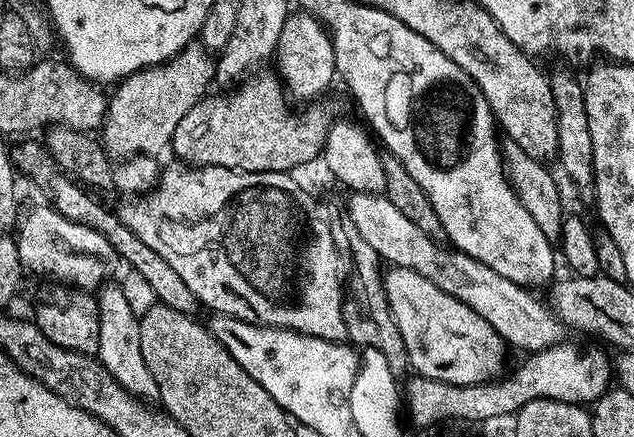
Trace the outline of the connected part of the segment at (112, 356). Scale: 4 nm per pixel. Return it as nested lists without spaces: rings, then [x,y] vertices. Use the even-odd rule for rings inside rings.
[[[106,283],[96,293],[97,309],[99,310],[99,350],[96,358],[109,372],[112,379],[123,390],[136,396],[138,400],[153,402],[157,400],[155,378],[151,378],[151,370],[147,370],[147,362],[143,362],[143,346],[139,346],[139,330],[141,321],[132,312],[120,283]]]

